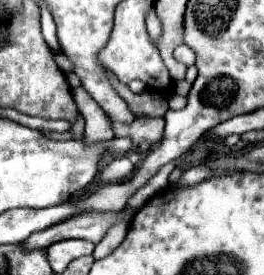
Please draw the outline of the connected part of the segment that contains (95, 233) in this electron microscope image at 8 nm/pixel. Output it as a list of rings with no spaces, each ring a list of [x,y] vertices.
[[[122,211],[112,215],[84,213],[84,217],[72,217],[72,221],[62,221],[62,225],[52,225],[52,229],[32,233],[32,237],[24,241],[24,249],[42,249],[64,239],[88,239],[96,243],[100,241],[100,237],[104,237],[104,233],[108,231],[108,225],[114,225],[120,217],[122,217]]]

